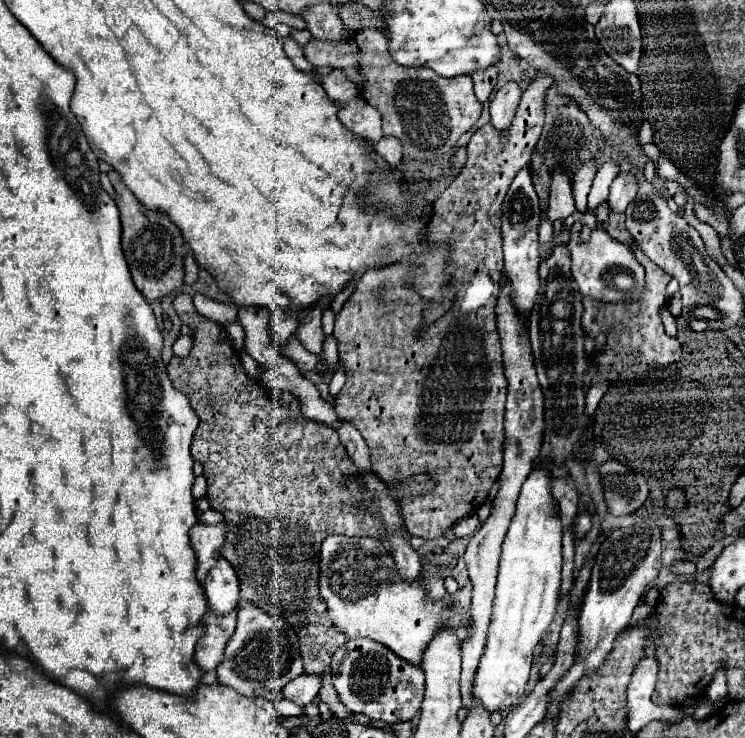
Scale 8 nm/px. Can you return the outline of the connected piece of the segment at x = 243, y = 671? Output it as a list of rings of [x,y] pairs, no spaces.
[[[240,603],[238,611],[238,627],[236,633],[230,637],[222,665],[218,665],[216,675],[222,685],[236,689],[240,695],[246,697],[264,697],[270,691],[280,691],[288,681],[298,677],[302,667],[302,655],[298,649],[298,637],[288,623],[274,619],[268,613],[262,613],[252,603]]]

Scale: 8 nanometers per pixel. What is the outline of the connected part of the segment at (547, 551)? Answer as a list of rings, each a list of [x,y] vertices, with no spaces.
[[[532,471],[522,485],[516,515],[502,543],[498,585],[494,597],[494,613],[486,653],[478,663],[472,685],[476,705],[488,713],[514,707],[526,693],[532,667],[532,651],[546,633],[558,607],[560,571],[562,571],[562,527],[554,515],[554,499],[550,493],[550,475]]]

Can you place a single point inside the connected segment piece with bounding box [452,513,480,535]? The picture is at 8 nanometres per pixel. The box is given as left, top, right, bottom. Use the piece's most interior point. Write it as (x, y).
(464, 526)

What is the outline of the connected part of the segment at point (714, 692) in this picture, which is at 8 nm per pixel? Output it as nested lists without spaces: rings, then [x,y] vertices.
[[[726,669],[718,671],[712,685],[708,687],[708,699],[710,701],[726,701],[728,699],[728,687],[726,687]]]

